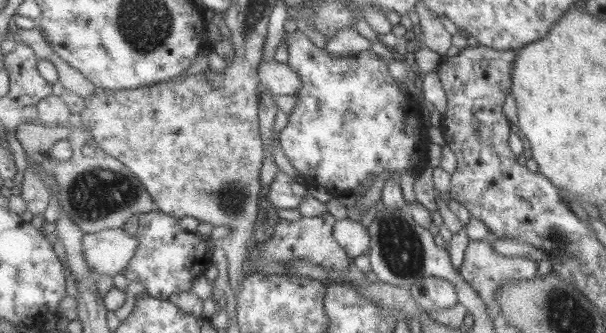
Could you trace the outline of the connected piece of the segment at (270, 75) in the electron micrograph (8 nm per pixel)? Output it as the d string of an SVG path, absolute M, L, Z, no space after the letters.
M264 60L258 68L260 82L274 94L296 95L298 88L302 88L302 77L292 69L288 62L283 64L275 60Z

